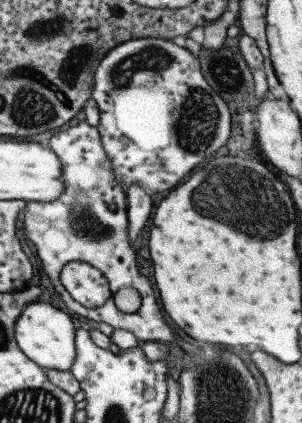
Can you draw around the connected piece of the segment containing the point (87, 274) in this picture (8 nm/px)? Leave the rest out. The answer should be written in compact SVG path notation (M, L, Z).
M86 262L67 263L61 269L59 280L69 295L87 308L102 307L112 295L109 279Z

